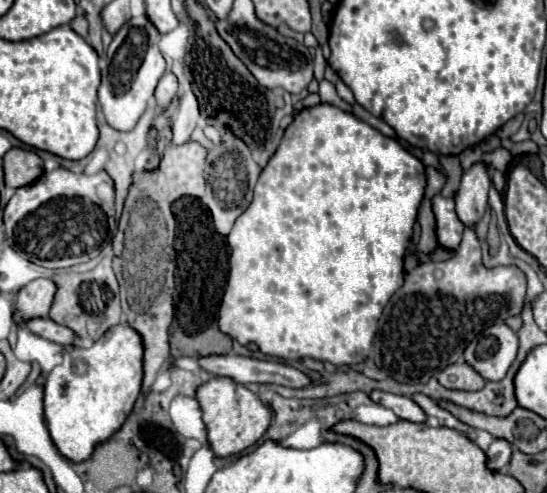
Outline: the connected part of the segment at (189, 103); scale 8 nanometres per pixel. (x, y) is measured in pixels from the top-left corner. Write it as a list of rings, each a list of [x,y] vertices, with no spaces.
[[[184,93],[180,99],[180,105],[172,117],[172,145],[184,145],[190,137],[190,133],[194,131],[198,121],[198,101],[194,97],[194,93]]]

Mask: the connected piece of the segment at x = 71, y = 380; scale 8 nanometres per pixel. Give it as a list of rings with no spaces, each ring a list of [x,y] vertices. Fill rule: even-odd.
[[[128,323],[112,327],[88,349],[78,347],[64,353],[62,363],[48,373],[44,383],[44,417],[56,449],[72,463],[86,461],[94,453],[96,445],[108,441],[108,437],[112,437],[120,429],[120,425],[124,425],[124,417],[128,417],[140,395],[140,385],[142,385],[142,341],[140,335],[134,329],[130,329]]]

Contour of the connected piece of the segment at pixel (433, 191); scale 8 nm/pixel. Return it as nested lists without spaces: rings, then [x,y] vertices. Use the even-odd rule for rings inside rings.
[[[428,167],[426,169],[426,175],[428,175],[428,187],[426,187],[426,197],[432,199],[434,195],[438,195],[446,183],[446,177],[444,173],[440,173],[436,167]]]

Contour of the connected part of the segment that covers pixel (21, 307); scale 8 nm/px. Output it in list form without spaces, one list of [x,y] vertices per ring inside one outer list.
[[[36,279],[20,289],[14,309],[14,319],[18,325],[24,325],[28,317],[48,317],[52,297],[56,287],[50,279]]]

